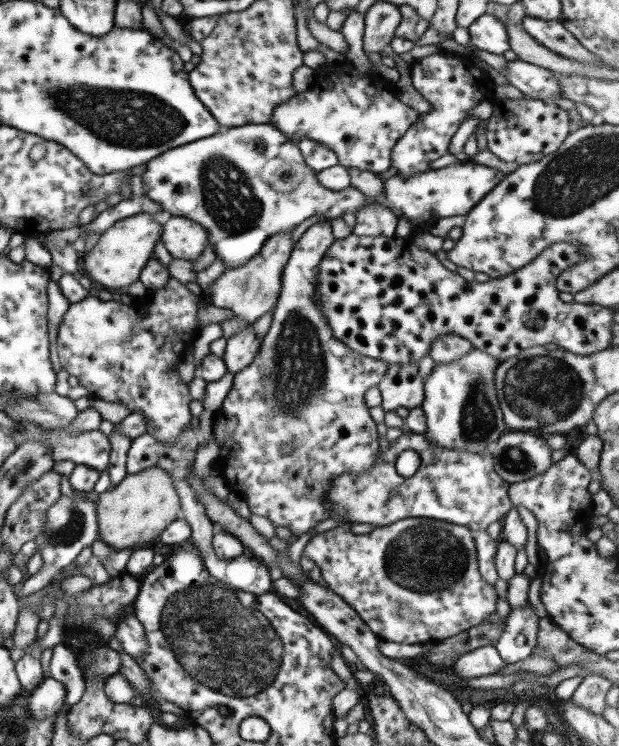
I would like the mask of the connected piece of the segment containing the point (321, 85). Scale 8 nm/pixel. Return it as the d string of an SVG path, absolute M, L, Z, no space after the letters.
M346 58L336 62L326 62L315 71L316 79L309 89L298 92L290 100L277 106L273 118L268 123L277 126L278 130L296 144L306 137L330 147L337 154L339 164L346 168L369 170L375 174L388 170L391 167L394 145L421 115L410 105L404 104L397 96L395 76L380 70L374 73L362 72Z

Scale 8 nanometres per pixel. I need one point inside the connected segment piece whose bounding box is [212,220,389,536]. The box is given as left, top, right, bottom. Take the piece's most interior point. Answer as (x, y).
(306, 388)

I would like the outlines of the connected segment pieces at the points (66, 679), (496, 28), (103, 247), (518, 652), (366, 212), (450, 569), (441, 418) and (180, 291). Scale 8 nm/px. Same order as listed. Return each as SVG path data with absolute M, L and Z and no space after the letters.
M63 643L53 647L50 660L50 676L64 684L66 707L72 707L82 699L85 691L85 678L77 665L74 651Z
M484 13L480 18L477 18L468 30L472 48L500 55L510 49L508 31L494 15Z
M141 212L124 218L113 224L101 236L92 251L85 254L84 271L88 272L88 278L99 283L105 289L127 289L132 283L139 280L139 274L146 267L154 254L156 242L161 240L161 224L154 218L153 214Z
M529 601L522 608L512 608L507 618L505 620L505 627L495 647L498 649L502 660L507 662L507 664L512 664L514 662L520 662L520 660L524 660L532 655L533 650L537 646L537 632L540 618L534 612Z
M370 205L355 212L356 226L353 234L358 236L384 236L392 238L396 235L398 220L394 212L382 205Z
M410 517L376 527L366 534L350 531L350 524L318 533L306 543L303 556L314 560L328 589L342 597L382 640L398 644L443 641L480 624L496 611L496 589L480 574L473 531L443 520Z
M473 346L468 355L448 364L434 364L424 381L425 397L421 404L426 417L425 439L433 446L462 452L482 452L491 448L508 430L500 410L494 373L500 361Z
M170 276L166 287L149 292L144 300L146 313L143 317L138 315L136 303L124 305L120 301L105 302L89 295L81 302L70 304L57 334L57 353L62 369L70 376L75 376L79 384L90 391L91 398L126 404L132 413L139 412L146 417L147 432L153 434L154 438L175 443L181 432L190 427L192 418L189 404L193 399L188 391L188 382L182 383L180 379L178 366L180 354L192 345L200 330L197 319L200 298Z

